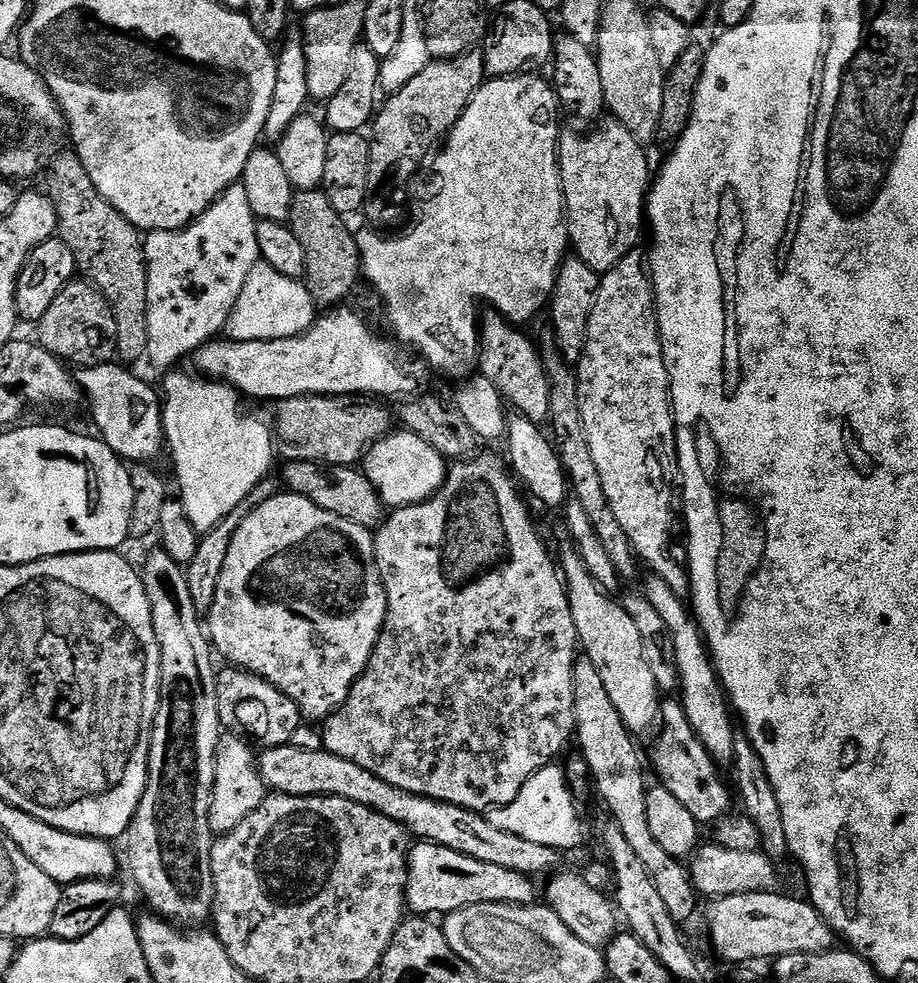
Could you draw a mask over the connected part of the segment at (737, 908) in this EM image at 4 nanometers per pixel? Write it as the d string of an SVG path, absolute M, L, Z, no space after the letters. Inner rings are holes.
M780 890L771 892L751 892L733 896L717 896L708 908L708 928L712 931L712 948L724 960L732 964L744 964L747 960L775 961L778 956L799 952L827 952L833 947L834 933L822 918L822 914L807 899L795 900L783 896Z

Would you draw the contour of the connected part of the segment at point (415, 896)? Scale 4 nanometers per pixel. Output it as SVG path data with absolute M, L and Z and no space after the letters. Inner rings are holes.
M420 840L411 845L408 854L406 904L420 918L436 918L475 904L534 904L538 900L536 883L526 874L478 862L478 858L458 854L458 850L450 850L432 840Z

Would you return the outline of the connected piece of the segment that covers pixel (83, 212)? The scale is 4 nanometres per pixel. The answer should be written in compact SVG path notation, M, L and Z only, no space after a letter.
M57 151L46 168L46 195L58 214L58 239L70 246L79 275L110 302L114 322L118 322L116 350L119 359L132 366L135 360L143 361L147 357L147 338L150 337L147 329L147 260L142 232L98 194L98 186L90 182L90 174L86 174L86 166L82 166L75 151L64 151Z

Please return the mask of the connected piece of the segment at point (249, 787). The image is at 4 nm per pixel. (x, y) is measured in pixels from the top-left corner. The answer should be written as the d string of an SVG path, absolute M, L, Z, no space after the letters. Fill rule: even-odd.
M224 734L220 737L214 762L216 781L210 802L210 826L213 833L223 834L234 830L238 822L254 814L254 810L258 810L258 806L262 806L262 802L270 795L268 785L260 776L257 753L252 753L251 747L253 745L240 734Z

